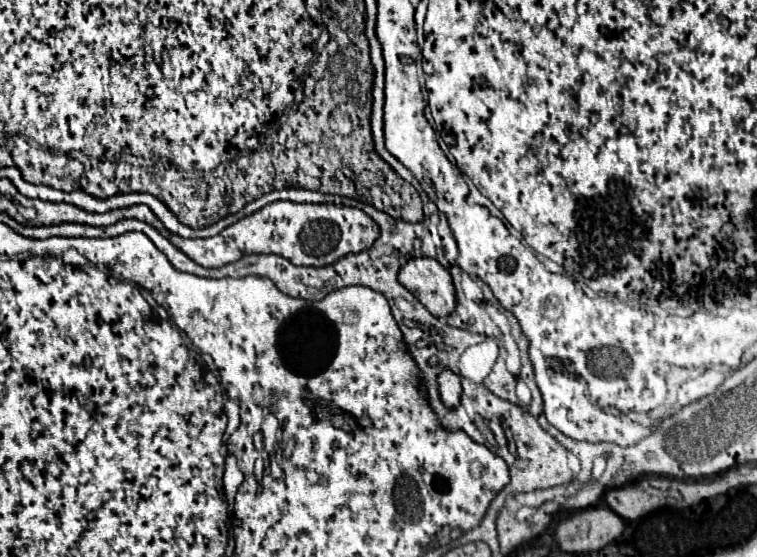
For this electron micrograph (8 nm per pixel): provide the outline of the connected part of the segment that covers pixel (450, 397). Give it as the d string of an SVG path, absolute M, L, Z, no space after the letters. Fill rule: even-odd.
M444 370L438 376L438 390L440 390L440 398L448 408L456 408L460 404L460 394L462 394L462 386L460 386L460 376L452 374L450 370Z

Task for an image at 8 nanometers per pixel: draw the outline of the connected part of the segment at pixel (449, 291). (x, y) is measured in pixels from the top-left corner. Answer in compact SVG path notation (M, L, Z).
M410 258L400 266L398 282L410 290L436 318L446 318L456 308L452 278L434 258Z

